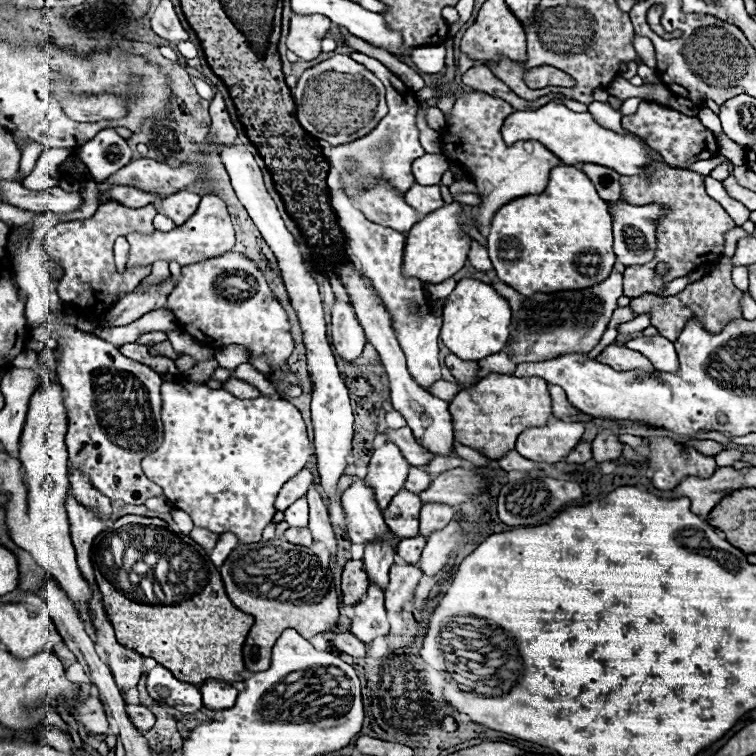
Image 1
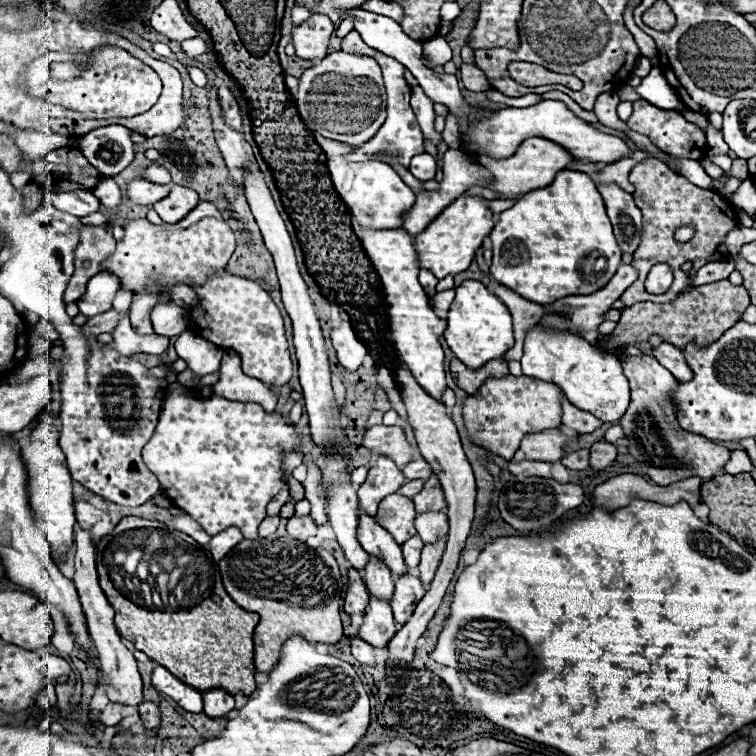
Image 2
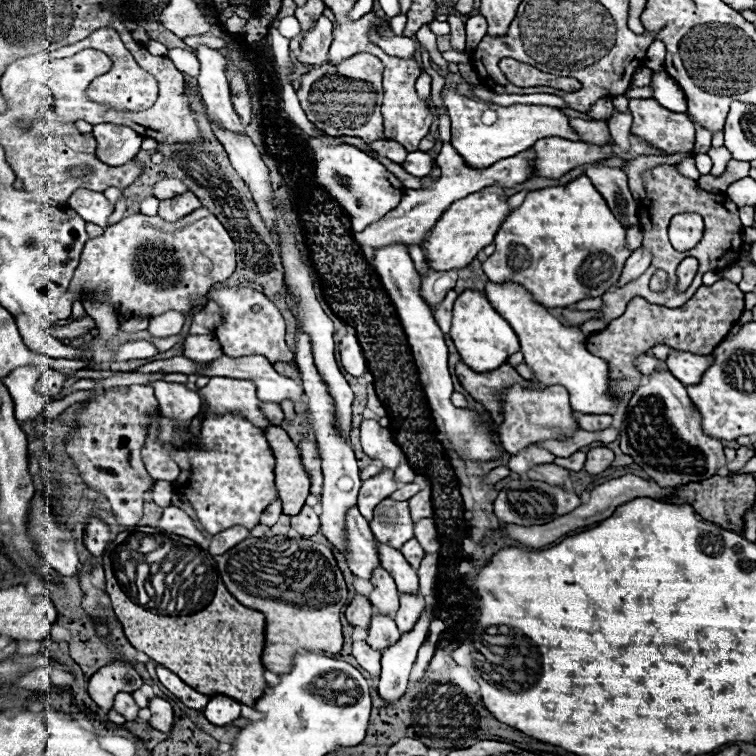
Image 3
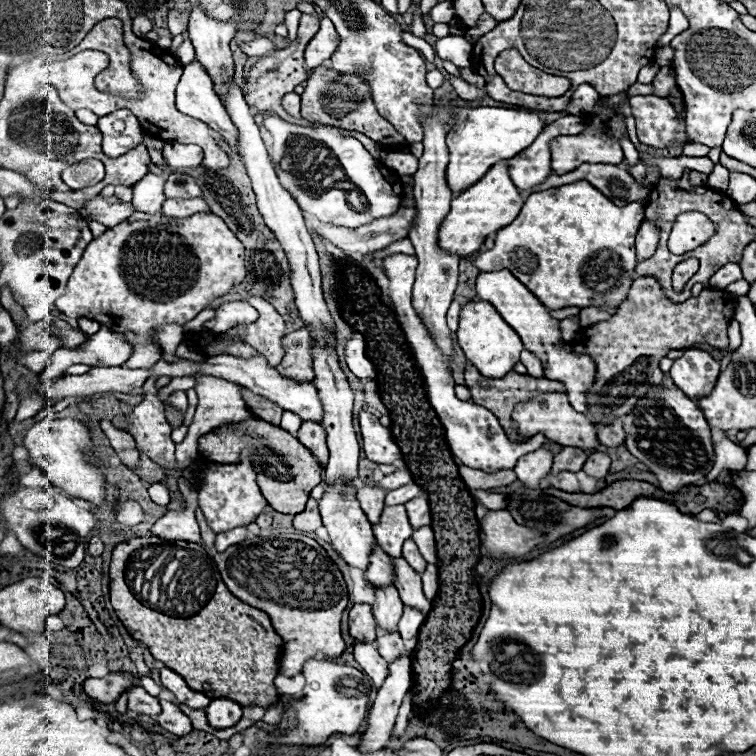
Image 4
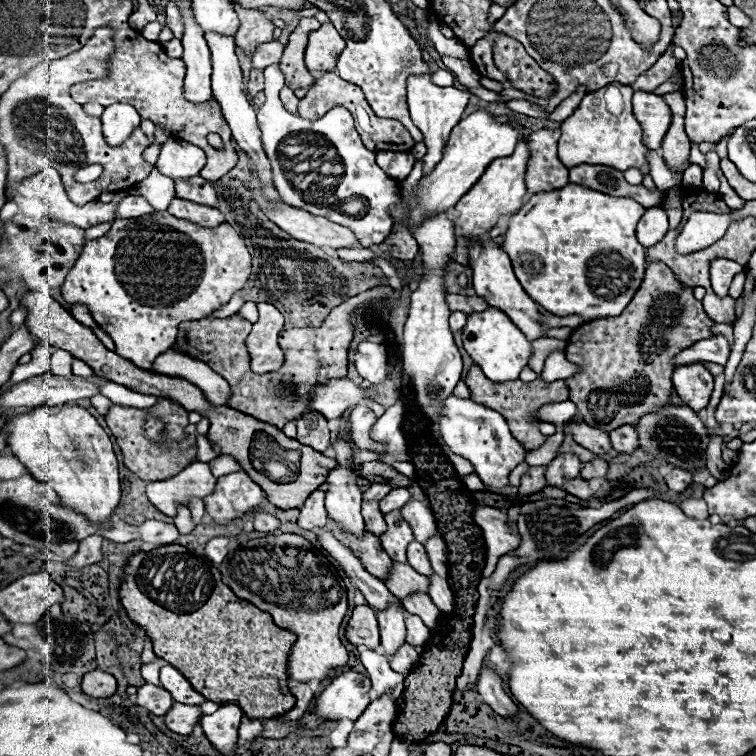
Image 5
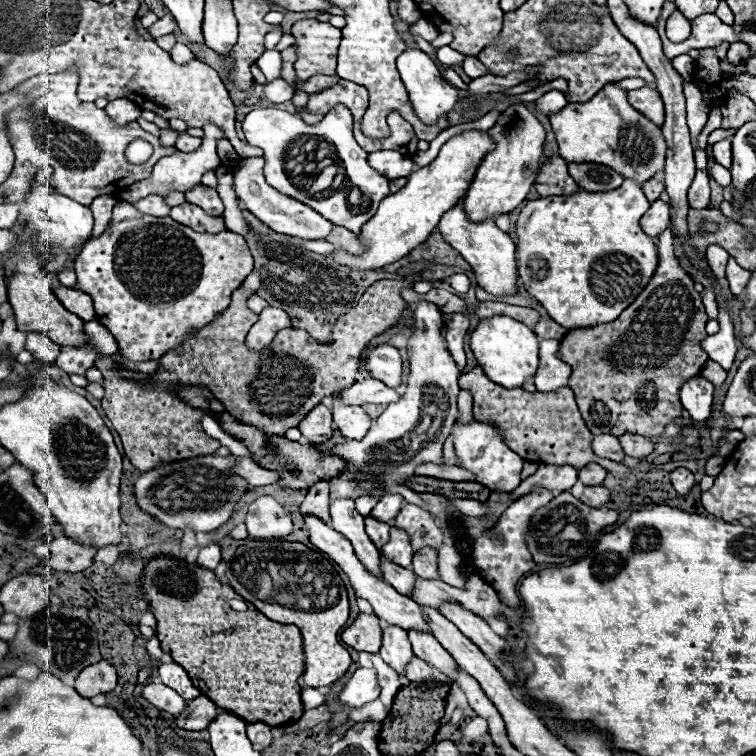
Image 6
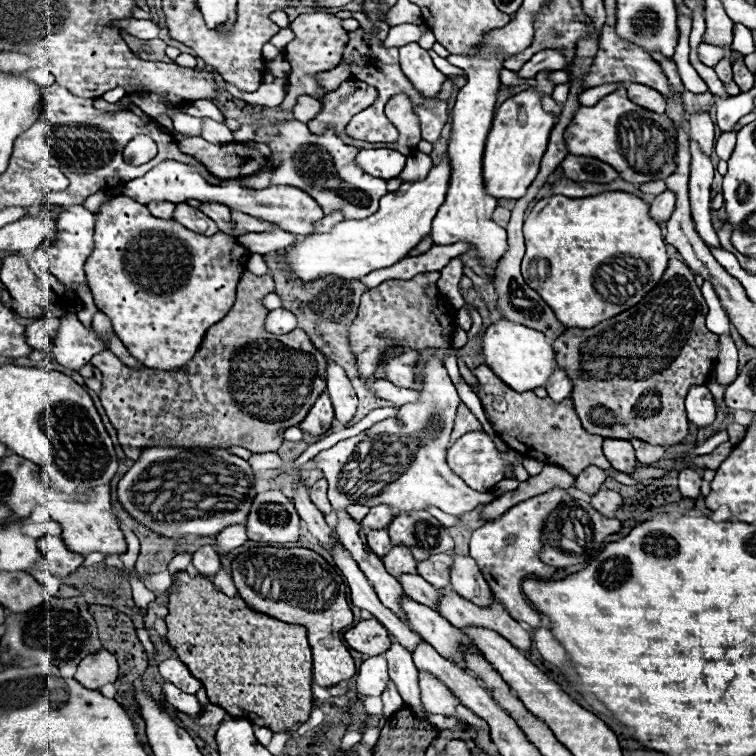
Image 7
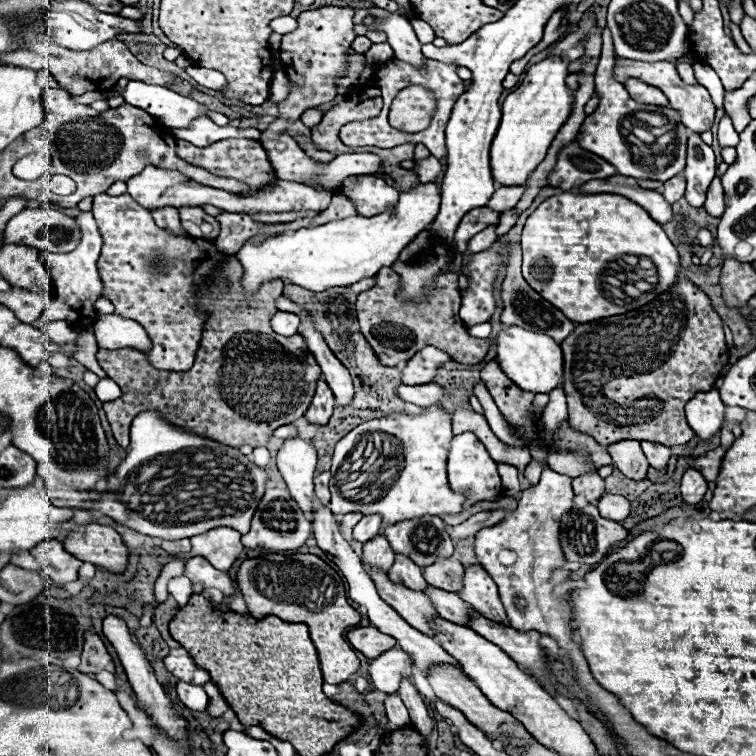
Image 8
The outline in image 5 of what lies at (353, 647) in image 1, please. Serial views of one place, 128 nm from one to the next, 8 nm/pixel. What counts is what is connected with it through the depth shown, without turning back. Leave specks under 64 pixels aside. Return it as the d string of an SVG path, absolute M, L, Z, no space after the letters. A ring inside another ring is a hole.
M360 648L360 660L364 668L368 670L368 676L372 680L372 688L376 690L378 696L384 696L388 692L400 692L404 684L404 676L394 672L390 668L390 662L384 654L368 648Z

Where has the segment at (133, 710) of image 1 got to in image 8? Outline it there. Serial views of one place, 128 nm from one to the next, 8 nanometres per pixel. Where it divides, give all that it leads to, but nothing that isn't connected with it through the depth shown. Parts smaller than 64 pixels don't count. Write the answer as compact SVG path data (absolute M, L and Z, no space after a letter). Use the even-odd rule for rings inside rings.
M210 680L210 682L204 684L204 690L206 690L208 698L210 698L210 700L208 700L208 712L210 712L210 716L214 716L214 718L222 716L230 706L228 706L228 702L224 700L224 696L220 694L218 686Z

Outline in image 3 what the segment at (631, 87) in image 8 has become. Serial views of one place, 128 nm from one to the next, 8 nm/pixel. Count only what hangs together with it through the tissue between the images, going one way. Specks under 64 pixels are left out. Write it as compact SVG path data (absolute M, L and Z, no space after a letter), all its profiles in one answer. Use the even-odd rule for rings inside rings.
M632 98L630 112L634 116L632 134L666 154L688 152L694 148L694 124L686 114L664 110L654 98Z

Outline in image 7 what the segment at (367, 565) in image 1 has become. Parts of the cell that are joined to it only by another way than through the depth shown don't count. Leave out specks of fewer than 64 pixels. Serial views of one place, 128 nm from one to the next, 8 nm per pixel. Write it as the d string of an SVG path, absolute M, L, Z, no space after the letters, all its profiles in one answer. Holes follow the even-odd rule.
M392 638L392 646L386 652L386 660L388 660L390 680L396 684L404 704L416 714L416 718L424 718L420 686L418 686L418 668L412 662L412 654Z

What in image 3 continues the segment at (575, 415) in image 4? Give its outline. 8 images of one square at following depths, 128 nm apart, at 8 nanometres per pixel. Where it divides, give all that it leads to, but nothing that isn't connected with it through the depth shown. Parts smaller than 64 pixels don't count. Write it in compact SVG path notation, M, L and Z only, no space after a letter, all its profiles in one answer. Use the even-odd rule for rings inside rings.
M520 384L510 386L504 390L500 396L502 410L504 410L504 422L500 426L494 426L494 432L502 444L502 448L508 454L520 452L524 446L530 446L532 442L542 442L542 440L560 440L560 438L572 438L572 434L580 428L574 410L570 408L568 402L568 392L564 386L550 386L544 390L528 390Z

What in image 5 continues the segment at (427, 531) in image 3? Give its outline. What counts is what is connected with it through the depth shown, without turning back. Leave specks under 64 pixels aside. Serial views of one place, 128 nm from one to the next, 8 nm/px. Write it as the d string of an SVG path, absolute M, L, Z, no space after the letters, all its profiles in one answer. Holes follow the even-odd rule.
M430 538L424 542L428 558L432 562L432 568L436 574L440 574L440 578L448 578L448 552L446 552L446 542L442 538Z

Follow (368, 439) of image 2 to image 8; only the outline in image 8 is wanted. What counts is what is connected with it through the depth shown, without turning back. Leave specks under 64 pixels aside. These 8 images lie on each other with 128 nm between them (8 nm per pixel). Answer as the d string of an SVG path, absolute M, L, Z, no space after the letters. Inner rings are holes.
M284 296L278 298L276 302L278 310L286 310L286 312L294 312L302 318L302 336L306 340L306 346L308 350L312 352L312 356L316 358L318 366L322 368L322 376L324 380L328 382L328 386L332 388L334 396L336 396L336 404L338 406L344 406L352 400L354 396L354 386L352 386L352 378L348 374L348 370L338 362L338 358L332 354L332 350L328 348L328 344L324 342L322 334L314 328L314 322L312 322L312 314L308 312L306 306L300 306Z

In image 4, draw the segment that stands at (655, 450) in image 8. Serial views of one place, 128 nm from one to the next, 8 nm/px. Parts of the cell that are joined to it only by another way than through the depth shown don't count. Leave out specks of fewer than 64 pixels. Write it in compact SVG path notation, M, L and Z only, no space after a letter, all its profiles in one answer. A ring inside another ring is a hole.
M614 420L610 424L598 424L598 422L594 422L594 424L598 428L598 440L604 446L620 446L626 442L626 432L624 432L620 420Z

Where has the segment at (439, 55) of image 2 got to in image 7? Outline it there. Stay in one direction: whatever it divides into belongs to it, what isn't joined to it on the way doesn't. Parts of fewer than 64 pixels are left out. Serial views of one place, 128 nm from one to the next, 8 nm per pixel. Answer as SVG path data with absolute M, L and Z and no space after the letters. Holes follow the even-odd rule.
M400 24L400 26L392 26L388 32L388 38L384 40L384 46L402 46L408 42L416 42L418 40L418 28L426 28L424 24L416 26L416 24Z

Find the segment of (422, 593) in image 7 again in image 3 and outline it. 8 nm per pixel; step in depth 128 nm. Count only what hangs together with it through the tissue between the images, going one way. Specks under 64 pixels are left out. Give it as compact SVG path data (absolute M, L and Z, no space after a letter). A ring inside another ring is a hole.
M298 328L298 336L296 336L296 364L300 368L302 374L302 382L304 382L304 392L308 396L308 406L310 406L310 416L312 416L312 428L314 428L314 436L322 454L322 470L324 470L324 490L322 490L322 512L320 512L320 520L322 520L322 534L328 538L328 542L340 550L342 554L346 554L346 514L350 508L356 506L356 498L358 498L358 490L360 490L360 478L358 478L358 466L356 466L356 458L354 458L354 450L352 446L336 432L334 428L334 416L332 416L332 398L328 394L326 384L322 382L316 366L314 366L314 356L312 356L312 344L308 334L304 334Z

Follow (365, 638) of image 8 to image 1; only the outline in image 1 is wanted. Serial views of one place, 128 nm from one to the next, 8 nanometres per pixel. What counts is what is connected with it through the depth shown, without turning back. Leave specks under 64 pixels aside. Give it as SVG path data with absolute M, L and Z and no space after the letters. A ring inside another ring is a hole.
M348 560L342 572L342 602L346 606L354 606L368 588L370 580L362 570L362 560Z

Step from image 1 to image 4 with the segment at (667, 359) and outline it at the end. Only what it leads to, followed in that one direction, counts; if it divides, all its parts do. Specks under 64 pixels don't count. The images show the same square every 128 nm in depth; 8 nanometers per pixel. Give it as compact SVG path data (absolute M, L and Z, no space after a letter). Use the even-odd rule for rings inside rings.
M731 320L727 330L729 338L729 346L722 350L722 356L726 356L726 352L736 350L741 344L740 325L736 320ZM688 350L682 358L674 360L670 378L692 400L706 398L720 374L720 360L714 360L704 350Z

